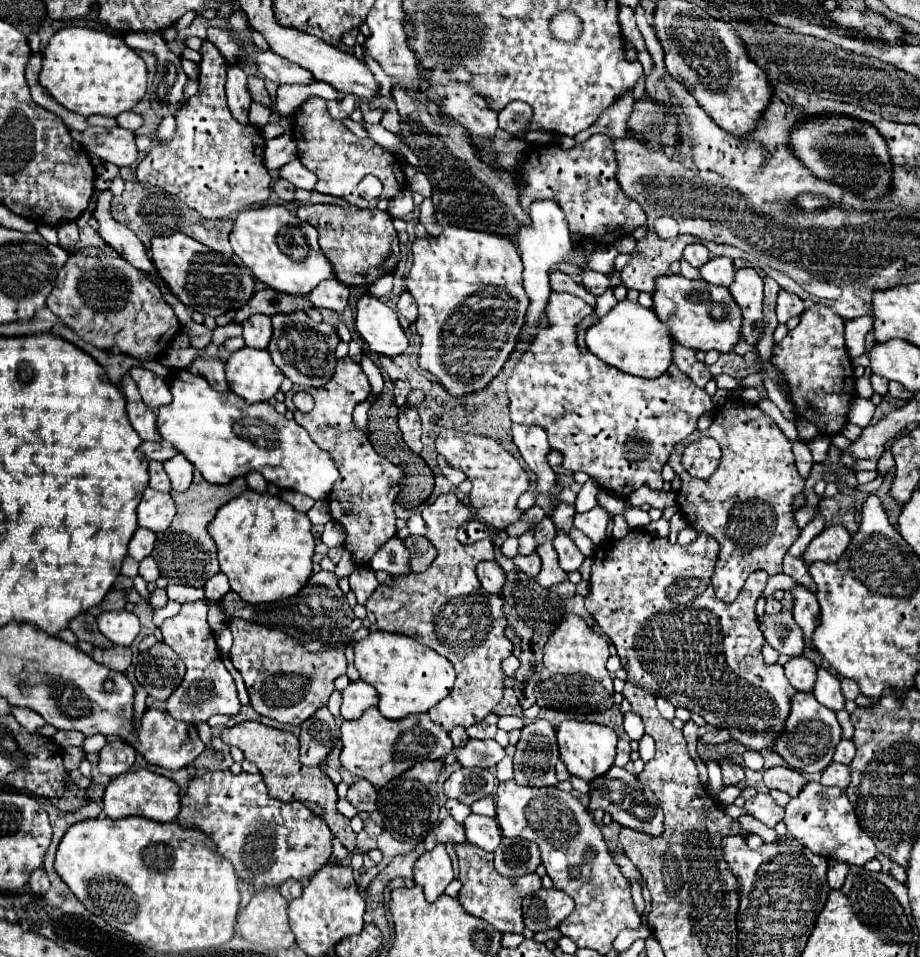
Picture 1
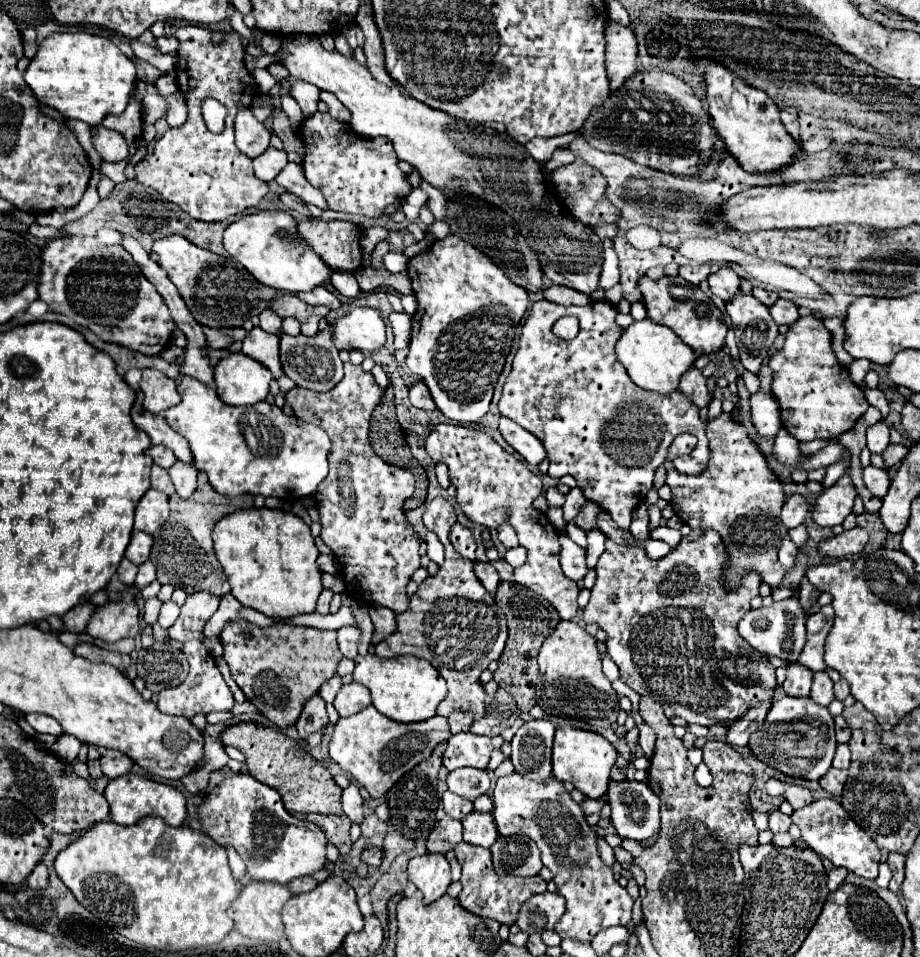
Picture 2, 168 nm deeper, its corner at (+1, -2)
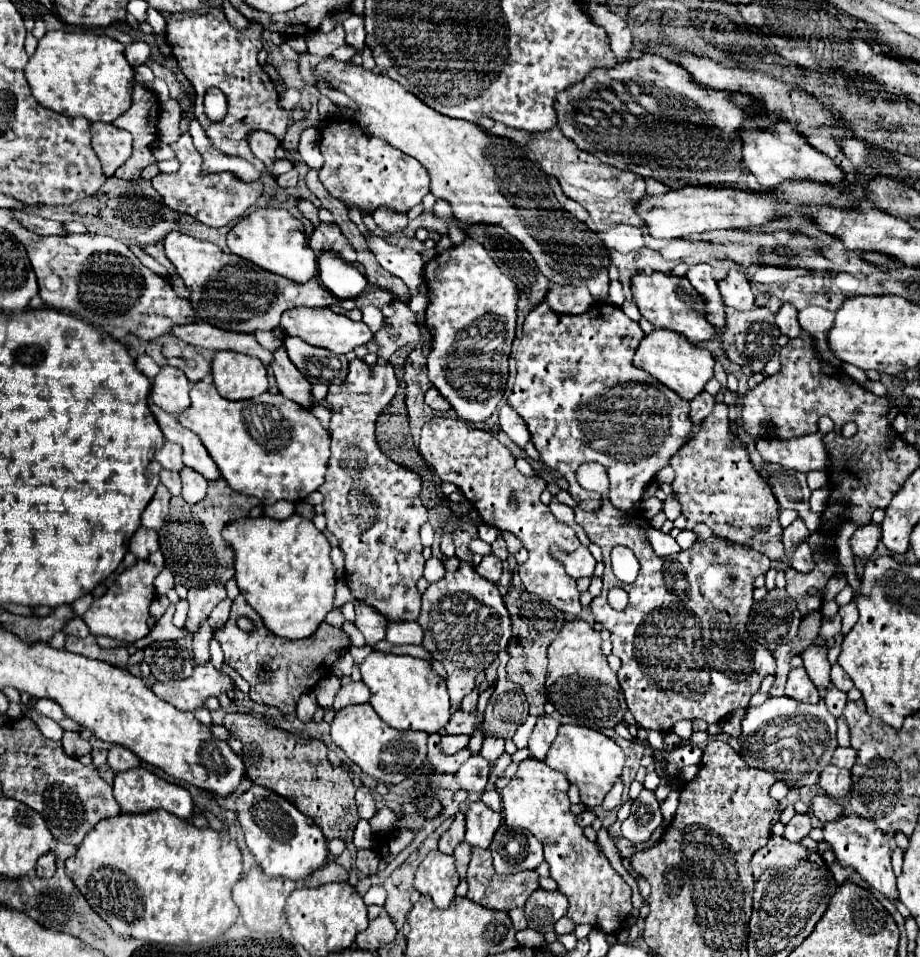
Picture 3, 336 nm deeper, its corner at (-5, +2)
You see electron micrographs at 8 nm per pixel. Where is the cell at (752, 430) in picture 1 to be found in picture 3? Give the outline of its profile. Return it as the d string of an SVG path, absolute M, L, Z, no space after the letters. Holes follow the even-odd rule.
M726 404L714 406L698 434L678 450L670 460L670 466L676 472L672 490L682 504L682 516L688 520L686 530L694 530L694 526L702 522L710 526L716 536L754 548L770 560L782 560L782 526L778 524L780 506L776 504L770 486L750 464L744 444L730 432Z

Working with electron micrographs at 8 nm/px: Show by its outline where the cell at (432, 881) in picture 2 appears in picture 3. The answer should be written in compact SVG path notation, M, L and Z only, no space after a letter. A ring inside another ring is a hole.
M434 850L428 852L428 856L418 866L414 886L420 894L428 894L438 908L446 908L454 898L458 882L454 856Z

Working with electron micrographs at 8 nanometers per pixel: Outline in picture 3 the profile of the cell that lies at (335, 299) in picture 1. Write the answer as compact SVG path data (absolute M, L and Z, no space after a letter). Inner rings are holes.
M170 232L164 240L166 256L176 266L178 276L184 280L186 288L192 292L190 302L202 322L208 322L222 330L246 332L254 334L256 330L274 330L280 324L280 316L284 310L296 306L342 306L346 310L356 308L354 300L336 300L318 280L310 280L306 284L292 282L260 266L222 252L216 244L196 240L182 232Z

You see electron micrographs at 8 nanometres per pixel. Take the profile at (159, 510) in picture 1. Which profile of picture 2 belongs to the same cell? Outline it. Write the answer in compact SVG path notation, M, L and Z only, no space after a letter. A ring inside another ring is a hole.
M148 490L138 506L136 506L136 520L134 520L134 528L154 534L168 518L170 514L170 506L168 506L168 496L158 492L158 490Z

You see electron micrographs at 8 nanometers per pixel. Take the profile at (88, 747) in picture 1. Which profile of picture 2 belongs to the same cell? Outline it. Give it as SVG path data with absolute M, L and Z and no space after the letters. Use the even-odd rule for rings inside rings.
M64 734L64 736L62 736L58 742L54 742L52 752L54 752L58 758L66 760L66 762L74 762L74 760L78 758L80 748L82 748L82 742L80 742L78 738Z

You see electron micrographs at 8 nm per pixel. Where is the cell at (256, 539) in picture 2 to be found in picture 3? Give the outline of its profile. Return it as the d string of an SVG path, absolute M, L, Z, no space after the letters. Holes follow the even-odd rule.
M298 514L286 518L286 520L272 520L272 518L242 518L238 522L232 522L228 528L224 528L222 536L236 552L236 582L240 586L240 592L248 600L248 604L258 612L264 626L288 640L302 640L306 636L312 636L318 626L324 622L326 614L332 610L334 600L334 586L336 586L336 572L330 562L330 544L326 536L314 526L312 520L306 520Z

